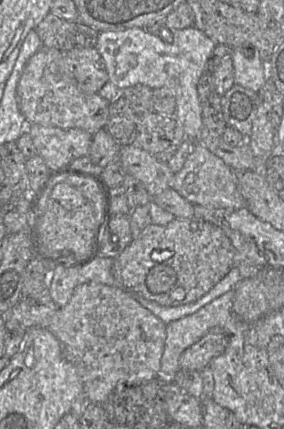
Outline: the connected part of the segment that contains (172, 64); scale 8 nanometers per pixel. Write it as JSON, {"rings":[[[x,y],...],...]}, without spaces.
{"rings":[[[196,27],[172,29],[173,41],[166,43],[159,37],[148,33],[145,28],[130,28],[121,31],[99,32],[95,49],[100,53],[109,76],[109,81],[124,90],[135,85],[146,85],[151,89],[167,87],[175,92],[175,117],[181,123],[186,138],[190,141],[200,141],[202,138],[202,103],[198,94],[198,82],[207,69],[207,61],[216,44]]]}

